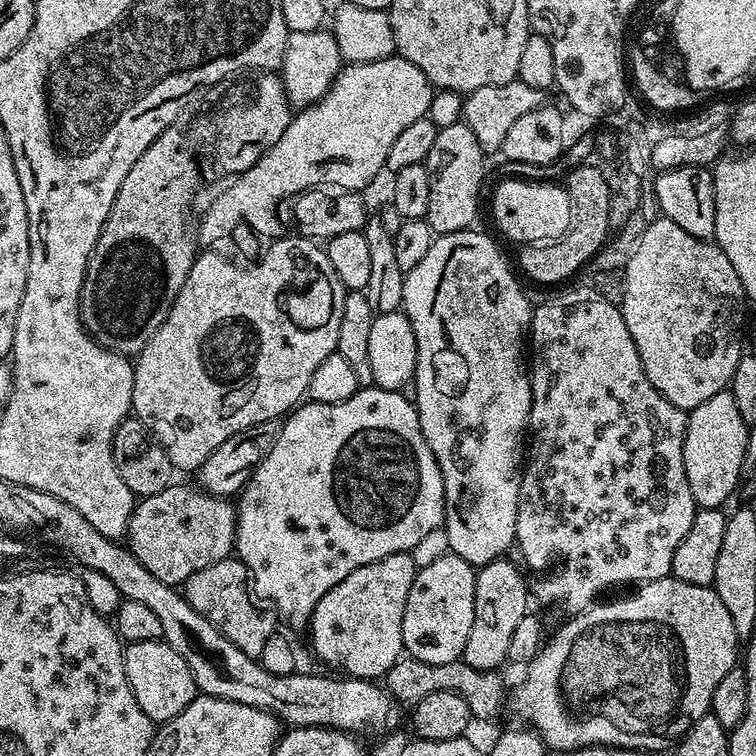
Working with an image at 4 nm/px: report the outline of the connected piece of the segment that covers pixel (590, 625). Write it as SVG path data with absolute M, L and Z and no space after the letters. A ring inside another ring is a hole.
M670 575L666 578L641 583L633 592L636 592L633 596L624 596L621 600L610 601L609 604L593 603L583 612L577 612L568 618L568 621L561 626L554 636L547 637L539 654L532 660L531 664L527 665L525 672L528 673L525 674L524 681L513 692L511 689L510 708L512 704L513 714L518 719L525 720L528 723L525 725L535 729L549 749L557 748L564 754L571 754L575 748L594 748L597 746L634 748L641 753L660 752L663 748L668 747L671 749L696 725L698 718L709 715L714 690L717 688L718 682L722 682L724 675L730 674L730 670L737 667L738 657L742 652L742 642L734 630L734 618L730 618L730 614L726 611L726 605L723 604L722 598L718 598L715 588L694 586L690 582L682 582Z

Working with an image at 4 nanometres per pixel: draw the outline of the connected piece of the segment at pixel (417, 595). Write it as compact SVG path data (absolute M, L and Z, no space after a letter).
M451 554L430 561L417 571L402 614L402 642L411 659L431 664L461 659L474 621L476 573L473 565Z

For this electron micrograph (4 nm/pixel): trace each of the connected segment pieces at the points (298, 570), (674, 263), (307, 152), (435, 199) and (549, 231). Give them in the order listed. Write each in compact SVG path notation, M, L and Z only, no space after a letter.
M371 387L358 389L346 402L337 404L314 404L304 402L295 410L288 413L286 419L280 425L280 433L270 446L270 454L262 458L260 465L252 471L252 477L244 486L243 492L238 496L238 507L236 510L236 543L234 545L235 555L248 567L251 587L255 595L264 600L269 600L276 609L275 615L279 617L288 628L303 633L308 625L312 623L314 606L346 574L354 574L358 566L366 566L370 562L378 562L390 554L399 552L412 552L427 538L431 532L439 533L444 522L444 483L438 462L422 434L420 419L416 413L415 403L404 397L403 391L391 392L385 388Z
M656 218L656 221L646 223L645 233L642 236L642 242L639 243L638 250L622 269L622 279L624 281L624 301L618 307L624 316L626 330L630 330L630 338L634 338L634 346L638 346L638 354L642 358L646 378L650 378L654 390L658 390L658 394L662 394L662 398L666 398L666 402L685 410L702 406L702 402L706 402L706 398L714 398L714 394L725 391L732 383L734 366L738 366L740 357L745 351L744 304L746 305L746 297L742 278L738 278L738 270L734 270L734 266L730 266L730 258L726 258L720 245L712 240L699 240L686 234L686 230L682 230L682 226L678 226L678 222Z
M393 54L387 56L382 62L366 62L365 64L350 64L345 63L341 67L340 72L334 78L334 82L330 86L330 90L326 95L318 101L317 104L310 104L301 107L299 111L293 115L290 126L286 126L286 134L282 134L282 138L278 138L278 142L274 142L274 146L270 146L270 150L263 156L258 163L246 170L241 172L239 176L235 177L231 181L232 185L217 198L212 204L212 209L208 212L208 217L204 220L204 225L199 225L198 228L198 240L201 245L212 246L215 240L223 238L227 232L232 232L240 223L249 224L256 232L261 232L262 235L268 236L264 238L276 238L281 235L280 232L280 212L276 207L279 206L283 200L291 201L293 198L300 195L301 192L306 192L315 189L315 184L340 184L341 189L344 190L364 190L364 187L375 178L376 175L381 171L385 171L388 155L390 154L390 146L394 146L394 141L398 139L398 134L402 134L402 130L406 130L406 126L410 126L410 122L418 122L418 118L428 115L428 107L432 101L434 95L434 89L432 83L426 78L426 74L422 74L422 70L418 70L418 66L414 66L414 62L406 62L406 58L402 58L399 54Z
M462 122L439 129L434 138L434 147L426 161L432 174L430 182L430 206L427 222L433 233L445 236L451 232L471 229L480 208L480 187L484 184L484 159L486 153L470 126Z
M504 180L492 192L492 216L506 239L523 246L565 236L572 224L572 207L567 187L543 184L540 180Z

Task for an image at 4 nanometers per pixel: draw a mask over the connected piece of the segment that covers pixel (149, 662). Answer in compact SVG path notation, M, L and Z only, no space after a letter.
M163 639L128 644L124 650L124 665L126 682L130 682L130 690L134 690L134 698L138 698L142 714L149 716L157 725L165 724L167 720L173 720L175 716L182 714L182 710L186 710L186 706L190 706L190 702L198 695L190 666L186 666L186 658L182 658L178 650L165 644Z

